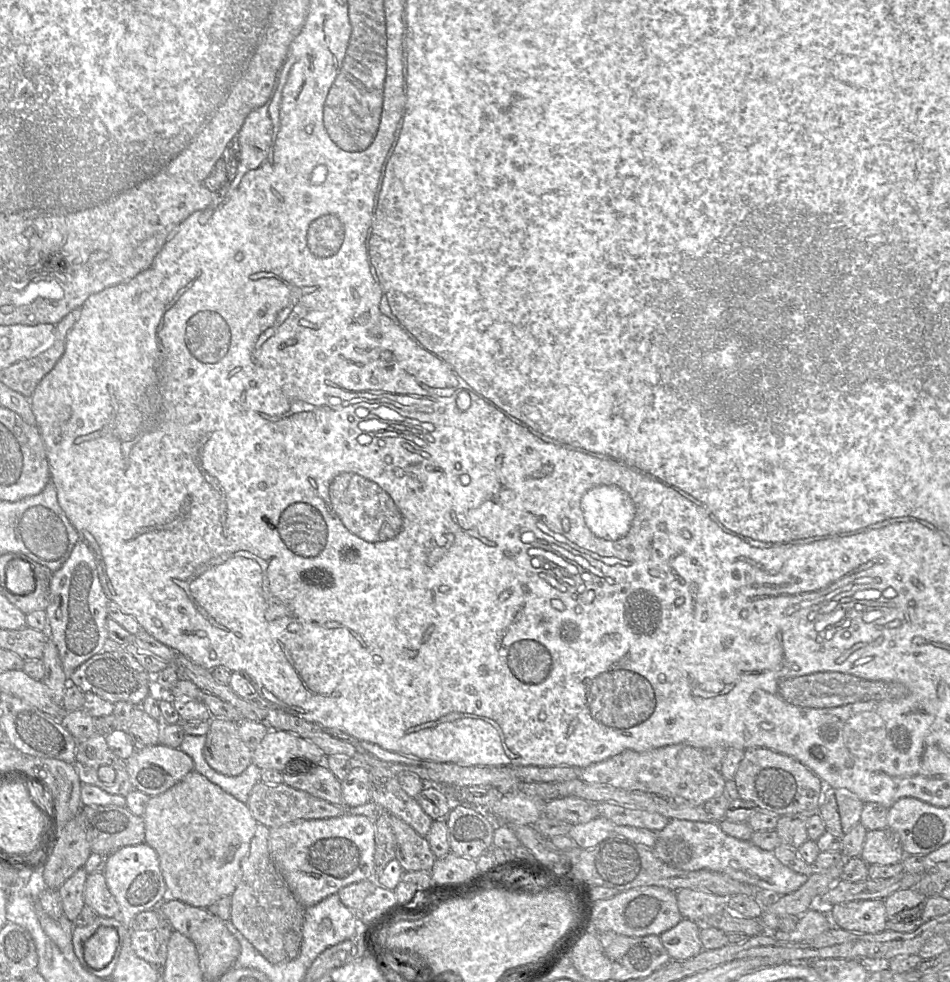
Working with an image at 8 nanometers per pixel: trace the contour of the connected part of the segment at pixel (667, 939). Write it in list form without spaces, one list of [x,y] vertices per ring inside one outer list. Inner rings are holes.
[[[682,918],[676,926],[659,935],[671,960],[687,960],[703,950],[700,929],[699,923]]]

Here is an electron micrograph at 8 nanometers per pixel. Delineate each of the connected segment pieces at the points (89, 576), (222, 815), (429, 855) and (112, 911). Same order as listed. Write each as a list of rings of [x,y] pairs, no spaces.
[[[79,539],[69,558],[60,569],[53,572],[49,604],[45,609],[48,617],[47,634],[58,649],[68,678],[82,663],[103,652],[108,638],[108,601],[100,583],[94,553],[85,541]]]
[[[192,770],[181,781],[179,781],[164,793],[150,797],[143,815],[143,819],[145,823],[144,843],[151,846],[158,855],[160,869],[168,889],[167,898],[174,898],[190,906],[207,909],[211,904],[220,898],[232,896],[242,878],[241,863],[245,856],[249,853],[251,840],[254,837],[258,824],[245,803],[237,800],[235,797],[225,792],[222,788],[209,781],[199,772]]]
[[[390,815],[390,824],[396,838],[396,860],[400,863],[404,872],[426,871],[430,872],[436,856],[430,849],[430,845],[425,837],[421,837],[416,831],[395,815]]]
[[[103,873],[88,875],[84,889],[84,902],[98,916],[118,918],[120,908],[107,887]]]

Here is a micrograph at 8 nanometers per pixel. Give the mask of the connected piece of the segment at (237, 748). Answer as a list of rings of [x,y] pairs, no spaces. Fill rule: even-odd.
[[[222,718],[209,723],[203,748],[206,762],[220,774],[240,775],[253,761],[252,750],[239,736],[238,723]]]

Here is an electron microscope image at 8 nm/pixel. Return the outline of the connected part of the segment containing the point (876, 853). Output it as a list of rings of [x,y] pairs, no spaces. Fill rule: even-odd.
[[[889,828],[867,830],[861,859],[868,865],[893,865],[905,857],[900,841]]]

